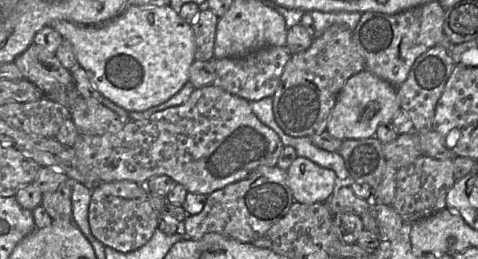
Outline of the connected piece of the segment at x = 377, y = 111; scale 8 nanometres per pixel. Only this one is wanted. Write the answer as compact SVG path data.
M364 69L346 81L328 118L326 132L341 141L371 138L377 128L390 123L400 109L397 88Z

